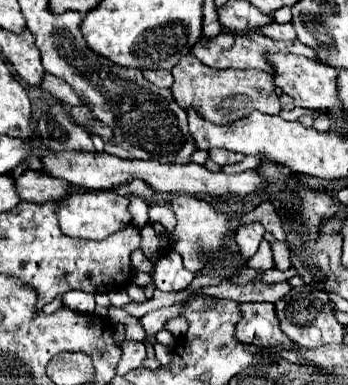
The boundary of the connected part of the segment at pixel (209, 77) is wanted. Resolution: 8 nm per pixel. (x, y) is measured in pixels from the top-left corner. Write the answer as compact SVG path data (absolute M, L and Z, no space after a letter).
M186 55L186 59L180 59L178 65L172 69L172 77L174 85L170 87L170 91L176 103L182 109L196 109L202 119L216 125L234 123L250 115L250 111L260 111L268 115L276 115L280 111L274 81L270 79L270 73L260 69L210 69L202 61L194 59L194 55Z

